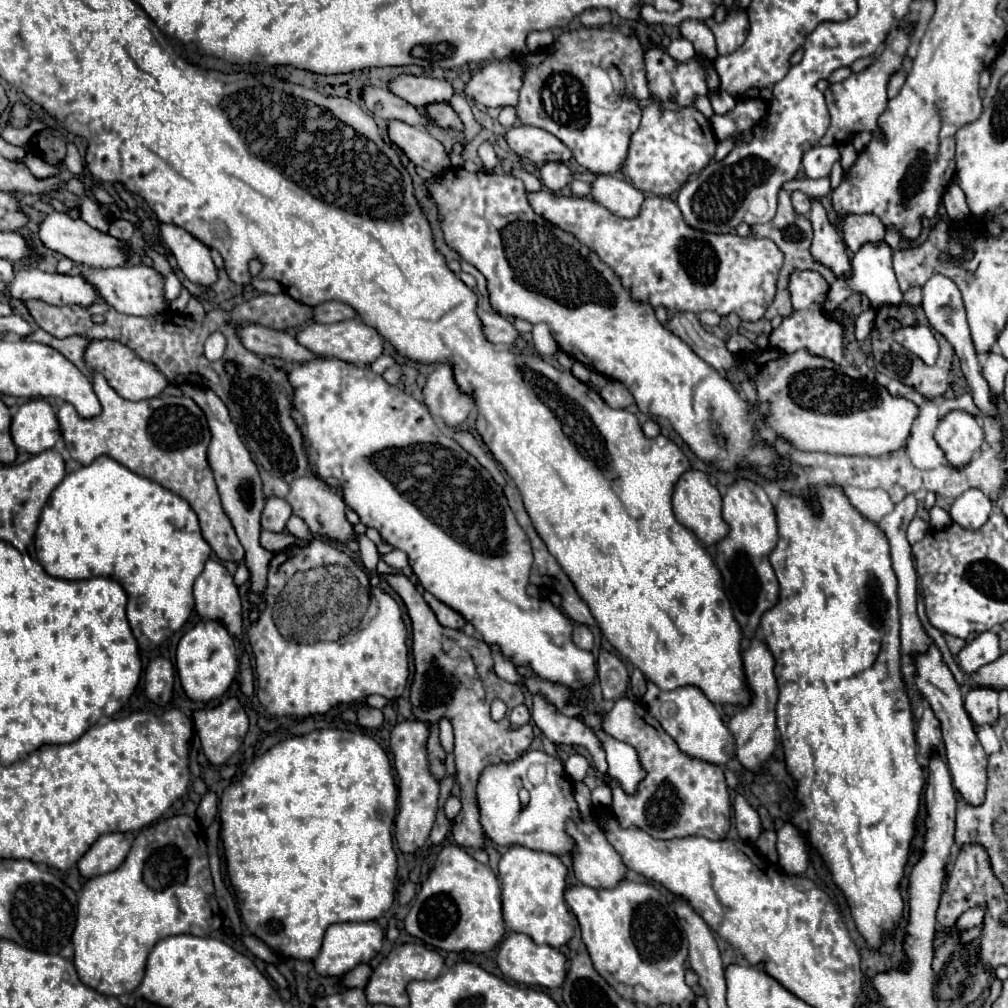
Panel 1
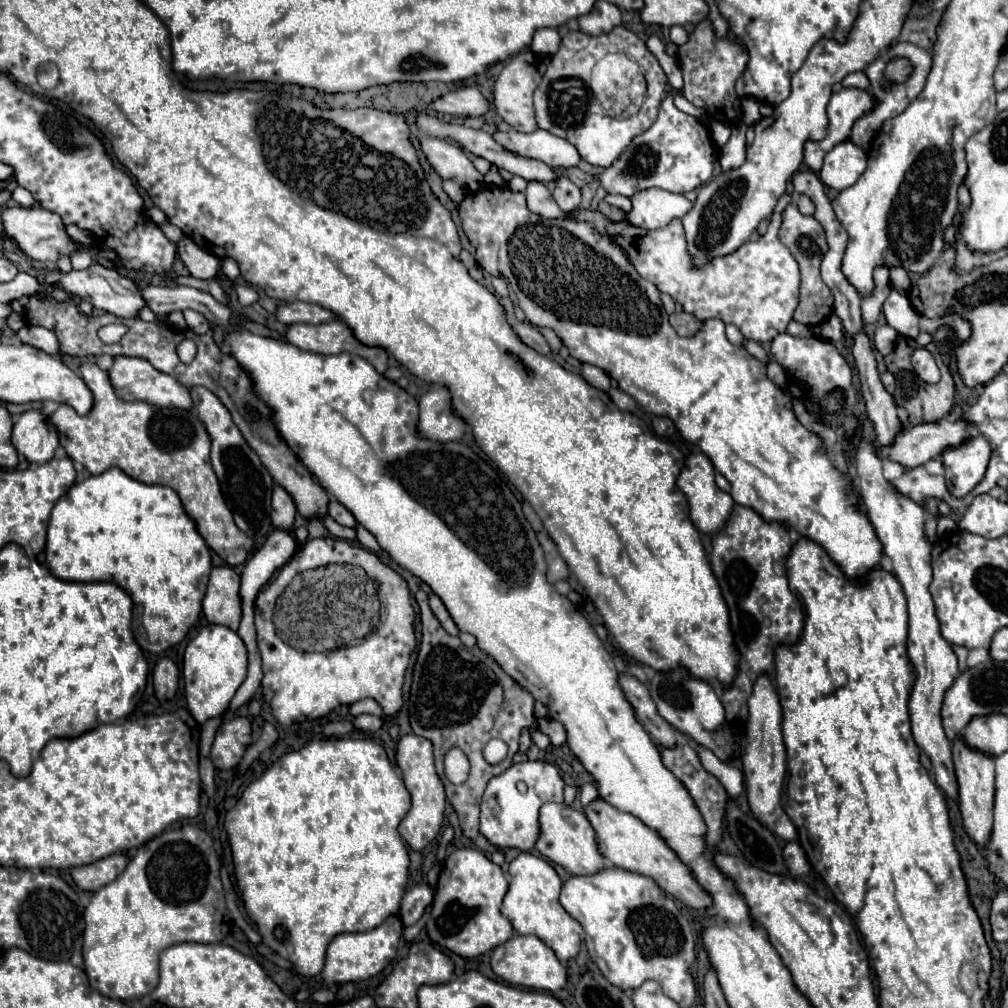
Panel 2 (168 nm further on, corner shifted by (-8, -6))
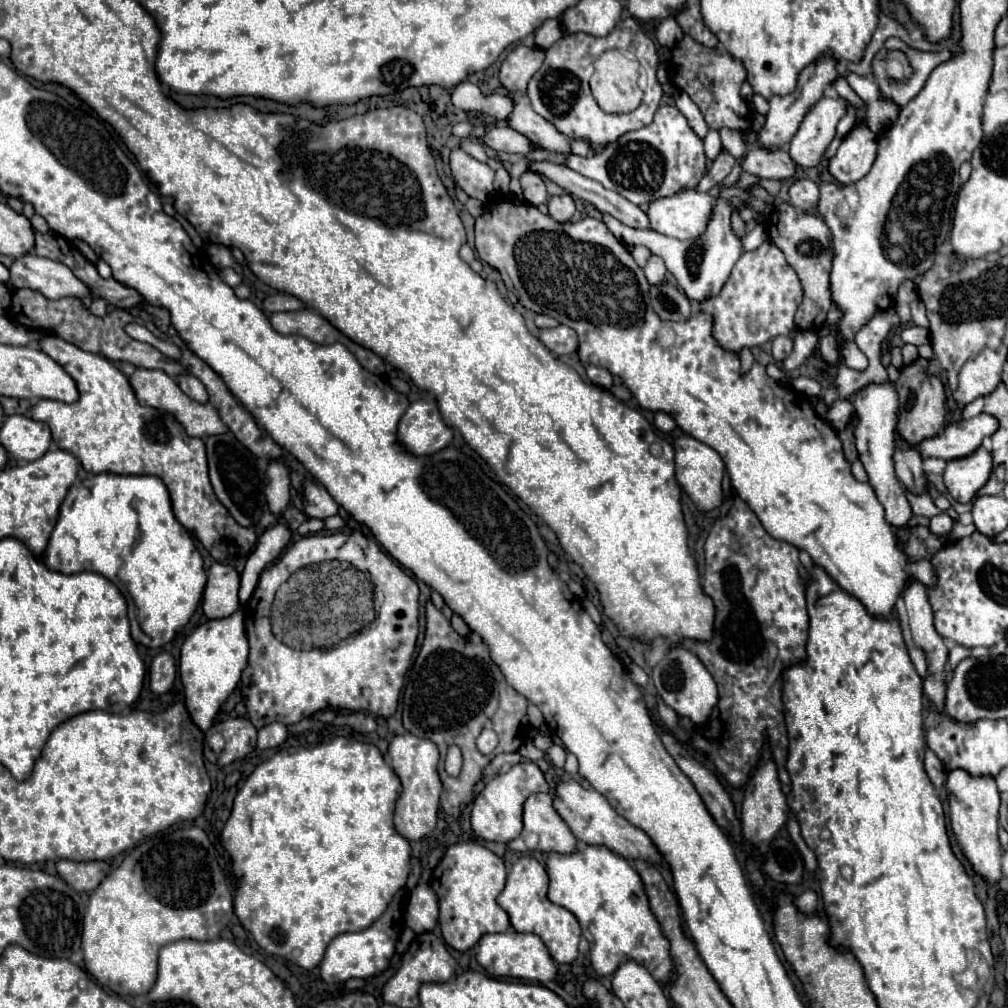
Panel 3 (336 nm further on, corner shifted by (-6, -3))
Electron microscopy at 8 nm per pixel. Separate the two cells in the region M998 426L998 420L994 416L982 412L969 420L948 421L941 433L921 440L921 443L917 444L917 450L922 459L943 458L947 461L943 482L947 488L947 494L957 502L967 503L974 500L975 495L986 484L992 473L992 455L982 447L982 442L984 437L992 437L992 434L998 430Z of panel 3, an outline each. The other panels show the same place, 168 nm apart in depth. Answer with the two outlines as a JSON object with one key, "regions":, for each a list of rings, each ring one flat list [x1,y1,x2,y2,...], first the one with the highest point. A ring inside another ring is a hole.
{"regions":[[[984,412,969,420,948,421,941,433,921,440,917,450,922,459,943,458,948,461,964,458,982,445,984,437,992,437,998,426,998,420]],[[982,445,969,456,948,460,943,474,947,494,959,503,974,500,992,469,992,455]]]}

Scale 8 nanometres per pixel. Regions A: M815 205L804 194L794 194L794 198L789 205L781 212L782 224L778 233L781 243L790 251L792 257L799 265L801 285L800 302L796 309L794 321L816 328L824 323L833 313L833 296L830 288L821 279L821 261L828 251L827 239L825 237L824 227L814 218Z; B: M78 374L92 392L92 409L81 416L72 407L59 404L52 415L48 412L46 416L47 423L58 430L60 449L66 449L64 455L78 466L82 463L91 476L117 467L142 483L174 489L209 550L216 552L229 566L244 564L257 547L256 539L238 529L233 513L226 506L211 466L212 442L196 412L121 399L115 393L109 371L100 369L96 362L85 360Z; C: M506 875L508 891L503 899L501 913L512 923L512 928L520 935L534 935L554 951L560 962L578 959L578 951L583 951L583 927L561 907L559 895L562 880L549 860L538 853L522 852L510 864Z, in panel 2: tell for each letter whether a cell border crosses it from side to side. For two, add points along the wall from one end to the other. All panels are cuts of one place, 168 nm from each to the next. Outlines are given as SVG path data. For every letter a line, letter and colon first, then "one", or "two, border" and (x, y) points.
A: two, border (792, 202), (804, 214), (813, 216)
B: one
C: one

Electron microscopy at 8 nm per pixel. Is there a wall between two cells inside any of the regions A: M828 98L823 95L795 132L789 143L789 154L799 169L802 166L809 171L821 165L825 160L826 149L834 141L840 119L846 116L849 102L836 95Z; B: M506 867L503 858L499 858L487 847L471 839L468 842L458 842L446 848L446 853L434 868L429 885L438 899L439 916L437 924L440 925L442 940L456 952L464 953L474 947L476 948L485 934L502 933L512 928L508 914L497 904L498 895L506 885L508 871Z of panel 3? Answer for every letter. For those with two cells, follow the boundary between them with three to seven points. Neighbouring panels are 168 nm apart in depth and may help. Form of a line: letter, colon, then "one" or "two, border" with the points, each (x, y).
A: one
B: one

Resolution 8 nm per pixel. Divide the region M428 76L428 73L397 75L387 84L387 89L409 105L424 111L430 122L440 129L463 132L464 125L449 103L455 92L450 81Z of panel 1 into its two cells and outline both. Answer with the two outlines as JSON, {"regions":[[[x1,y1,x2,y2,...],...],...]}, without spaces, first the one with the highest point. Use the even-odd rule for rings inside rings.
{"regions":[[[428,73,397,75,387,84,387,89,421,111,431,103,449,102,455,92,450,81,428,76]],[[449,102,431,103,424,110,425,115,430,122,440,127,440,129,451,129,454,132,463,132,465,130,460,117]]]}

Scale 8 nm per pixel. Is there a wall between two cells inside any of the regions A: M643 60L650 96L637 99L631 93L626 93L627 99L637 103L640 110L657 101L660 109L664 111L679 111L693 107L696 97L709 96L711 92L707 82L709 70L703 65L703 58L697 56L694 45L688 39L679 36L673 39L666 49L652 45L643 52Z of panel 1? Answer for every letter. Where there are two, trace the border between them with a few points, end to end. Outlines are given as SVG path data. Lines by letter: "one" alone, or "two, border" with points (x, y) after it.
A: two, border (664, 50), (680, 61), (687, 61), (696, 56)

